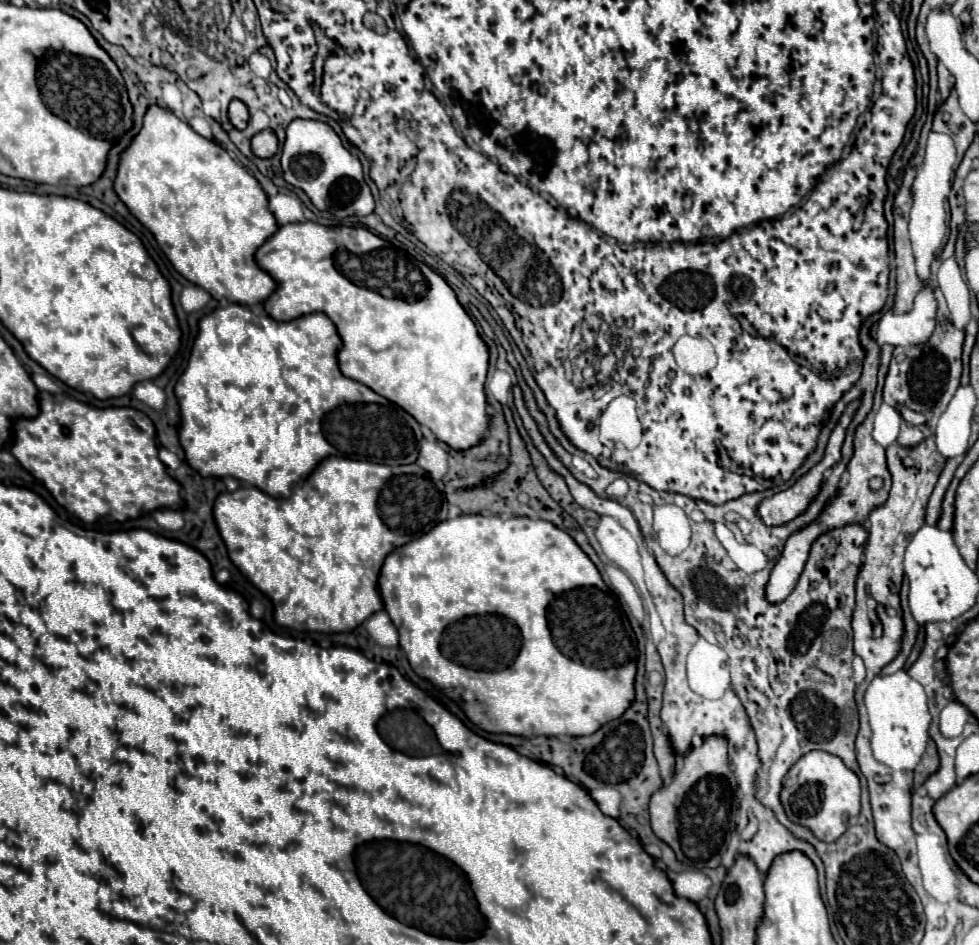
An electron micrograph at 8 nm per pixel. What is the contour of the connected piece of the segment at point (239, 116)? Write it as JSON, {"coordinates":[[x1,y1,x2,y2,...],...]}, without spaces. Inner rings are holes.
{"coordinates":[[232,100,230,108,228,108,228,118,230,118,234,128,244,130,246,122,248,122,248,108,246,108,246,104,240,102,240,100]]}

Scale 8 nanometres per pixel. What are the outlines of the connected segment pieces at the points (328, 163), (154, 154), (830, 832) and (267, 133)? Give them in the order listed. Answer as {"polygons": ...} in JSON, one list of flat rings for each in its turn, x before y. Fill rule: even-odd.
{"polygons":[[[292,120,286,130,282,148,284,180,302,188,318,210,346,216,368,216,374,212,374,198,370,186,364,182,360,160,344,148,334,128,320,120]],[[148,106,146,114,144,114,144,122,142,122,140,132,132,138,132,142,128,144,128,148,120,154,118,174,116,174,116,180,114,180,114,192,116,192,118,198,128,206,128,210,132,212,132,216,136,216,136,220,138,220,142,226,146,226,146,228,154,234,158,246,162,248,162,252,166,254,166,258,172,262,172,266,174,266,186,280,190,280,190,282,194,282,194,284,200,284,204,290,208,290,208,294,210,294,214,300,228,300,228,302,244,304,244,306,254,306,254,304,262,304,262,302,272,294,272,290,276,288,276,282,274,282,266,272,262,272,262,270,256,266,256,262,254,262,254,252,256,252,256,248,260,248,260,246,276,232,276,228,278,228,276,218,274,218,272,212,268,210,268,198,266,198,264,190,260,188,258,180,256,180,250,172,246,172,234,158,230,158,230,154,228,154,218,142,208,140,208,138,196,134,184,120,176,118,170,110,164,110,164,108,160,108,160,106]],[[808,752,784,776,780,802,790,822,802,824,822,842,834,842,846,830,844,816,858,816,860,812,860,782,838,756]],[[270,128,254,134,254,138,252,138,252,152,258,158,272,158,278,152,278,138,276,138,276,134]]]}

